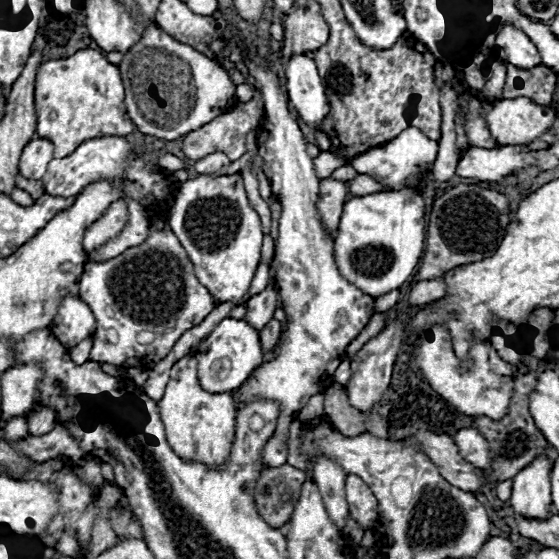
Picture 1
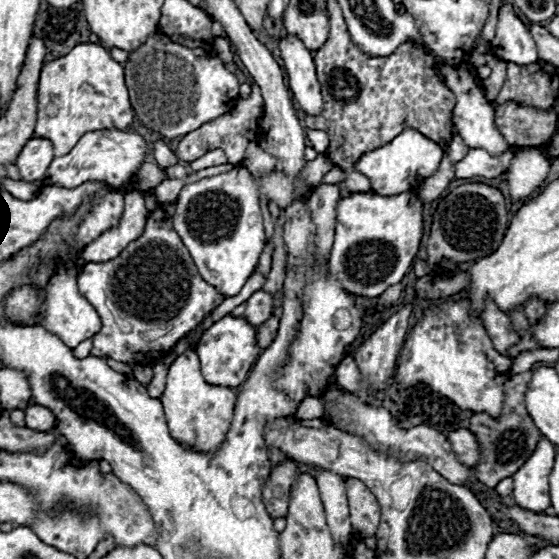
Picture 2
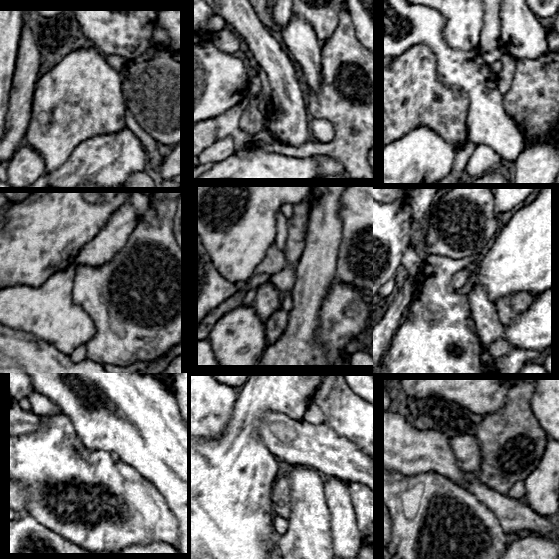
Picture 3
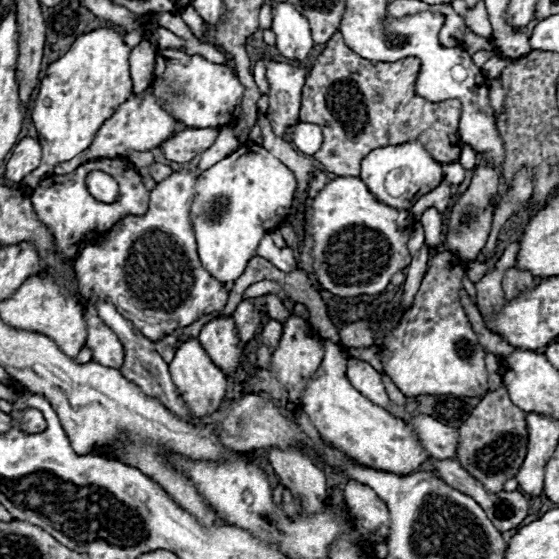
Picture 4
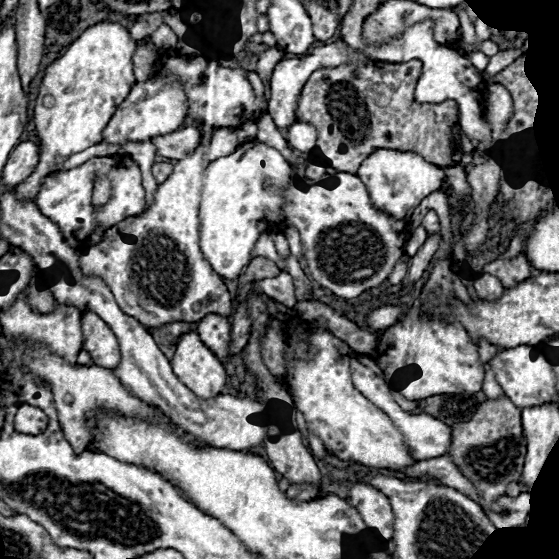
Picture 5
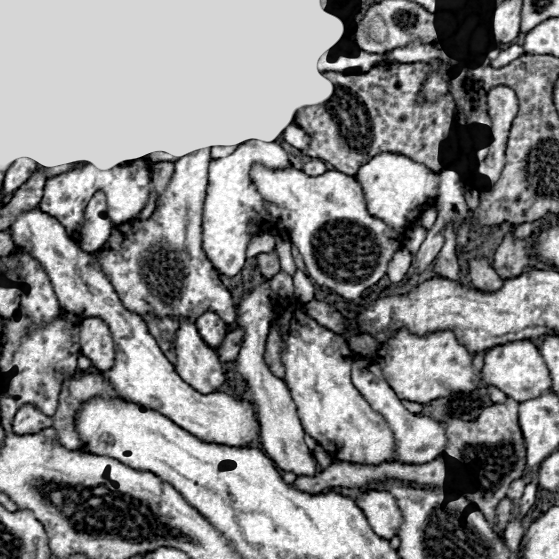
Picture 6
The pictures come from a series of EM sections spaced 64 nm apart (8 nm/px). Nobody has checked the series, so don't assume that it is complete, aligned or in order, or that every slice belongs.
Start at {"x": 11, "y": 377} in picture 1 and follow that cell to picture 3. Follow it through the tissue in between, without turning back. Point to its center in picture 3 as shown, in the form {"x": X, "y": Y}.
{"x": 19, "y": 386}

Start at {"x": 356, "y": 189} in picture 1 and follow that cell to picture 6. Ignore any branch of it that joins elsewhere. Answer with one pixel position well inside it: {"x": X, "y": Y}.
{"x": 351, "y": 118}

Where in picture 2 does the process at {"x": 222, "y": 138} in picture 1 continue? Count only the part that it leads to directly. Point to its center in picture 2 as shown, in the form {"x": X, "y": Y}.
{"x": 228, "y": 133}

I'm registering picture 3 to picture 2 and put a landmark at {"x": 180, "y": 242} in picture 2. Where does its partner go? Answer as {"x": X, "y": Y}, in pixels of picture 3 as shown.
{"x": 174, "y": 248}

